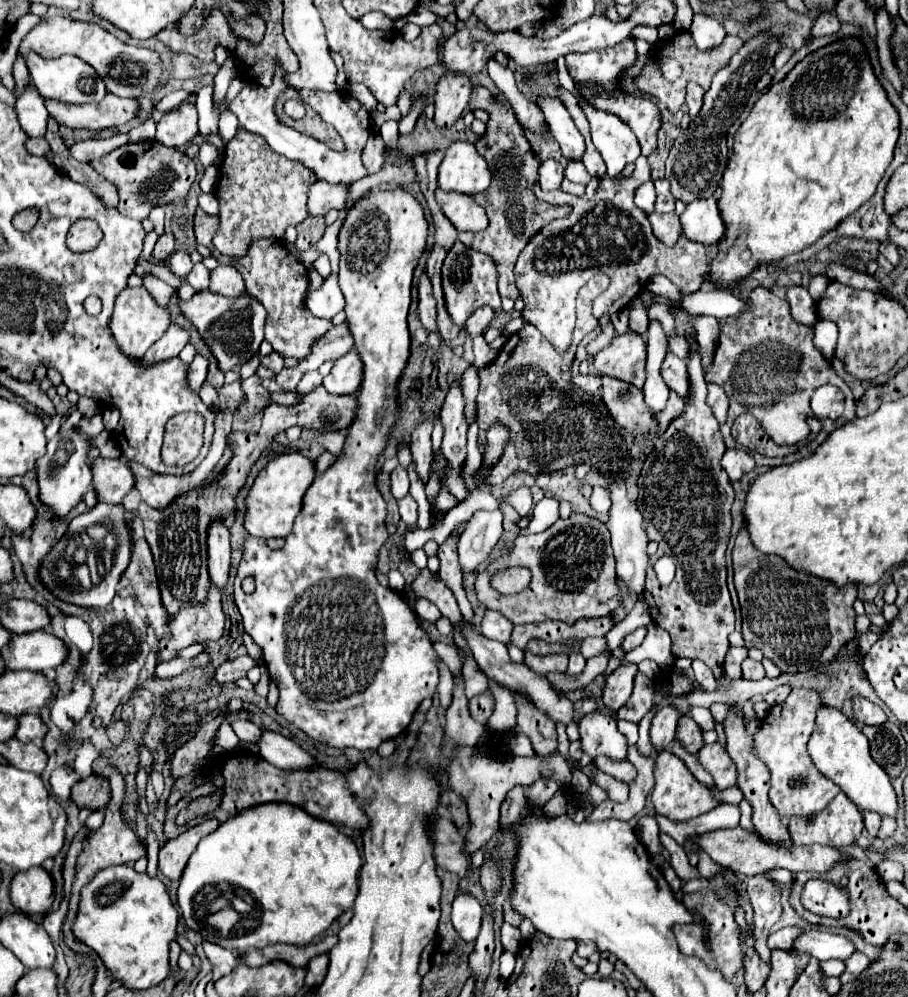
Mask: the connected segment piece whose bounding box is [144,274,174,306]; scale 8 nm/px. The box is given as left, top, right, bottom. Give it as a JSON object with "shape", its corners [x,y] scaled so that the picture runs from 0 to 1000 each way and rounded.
{"shape":[[[161,275],[159,277],[159,289],[172,299],[172,303],[174,305],[185,305],[185,301],[187,301],[187,297],[192,295],[192,289],[189,287],[185,287],[183,283],[178,283],[176,279],[172,279],[172,277],[167,277],[167,275]]]}

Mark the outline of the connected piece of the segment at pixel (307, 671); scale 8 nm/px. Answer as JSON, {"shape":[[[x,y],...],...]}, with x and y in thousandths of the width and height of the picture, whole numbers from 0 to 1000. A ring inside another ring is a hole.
{"shape":[[[434,191],[434,193],[405,193],[401,199],[396,199],[381,215],[379,223],[377,223],[377,229],[374,229],[374,235],[372,235],[372,251],[374,251],[374,273],[372,273],[372,285],[374,285],[374,291],[381,299],[381,323],[385,327],[385,333],[390,337],[390,347],[396,355],[396,359],[401,361],[401,385],[396,387],[396,393],[394,393],[394,401],[396,401],[396,409],[394,409],[394,417],[390,421],[390,425],[385,427],[383,435],[381,435],[381,445],[379,445],[379,457],[374,457],[370,461],[368,467],[363,467],[357,475],[350,475],[346,485],[339,489],[337,497],[335,497],[335,508],[333,508],[333,514],[330,518],[324,522],[324,530],[322,534],[317,536],[315,540],[315,546],[313,550],[308,552],[297,552],[293,548],[293,542],[289,540],[271,540],[269,544],[269,556],[267,556],[267,562],[264,562],[264,568],[262,568],[262,574],[260,574],[260,582],[258,582],[258,602],[260,602],[260,608],[267,616],[267,622],[269,622],[269,632],[278,638],[278,642],[289,650],[291,654],[291,666],[297,674],[297,678],[304,682],[306,686],[306,692],[308,692],[308,700],[306,700],[306,714],[317,722],[322,724],[324,728],[328,728],[330,732],[335,732],[339,738],[352,742],[352,744],[359,744],[368,750],[381,750],[381,748],[388,748],[388,750],[394,750],[394,752],[405,752],[405,750],[416,750],[423,742],[430,742],[430,740],[436,740],[438,736],[443,736],[456,714],[460,712],[463,704],[467,700],[476,700],[478,694],[480,694],[480,688],[482,688],[482,658],[476,650],[476,644],[471,640],[471,636],[465,632],[463,624],[460,624],[460,618],[458,614],[454,612],[454,608],[449,606],[447,598],[432,592],[432,590],[423,590],[416,586],[414,578],[412,578],[412,572],[414,572],[414,564],[416,564],[416,552],[428,539],[425,528],[423,528],[423,520],[426,518],[426,507],[421,499],[421,495],[416,493],[414,489],[414,477],[412,477],[412,463],[414,463],[414,457],[423,451],[423,445],[425,445],[425,435],[427,435],[427,429],[432,425],[432,419],[436,415],[436,383],[438,379],[443,377],[443,371],[447,367],[447,361],[449,361],[449,355],[452,355],[452,335],[449,335],[449,327],[447,327],[447,317],[449,317],[449,307],[452,307],[452,287],[454,287],[454,277],[456,277],[456,269],[460,267],[460,261],[465,259],[467,251],[469,251],[469,241],[471,241],[471,221],[469,221],[469,215],[467,215],[467,209],[465,205],[449,193],[449,191]],[[271,578],[280,578],[282,580],[282,592],[278,596],[271,596],[267,590],[264,590],[264,584],[267,580]]]}

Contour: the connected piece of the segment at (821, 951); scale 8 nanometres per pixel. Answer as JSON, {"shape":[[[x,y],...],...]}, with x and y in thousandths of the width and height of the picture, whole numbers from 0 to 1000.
{"shape":[[[888,933],[874,945],[874,953],[890,955],[892,959],[896,959],[901,963],[916,963],[916,961],[934,963],[943,955],[943,949],[932,939],[925,939],[925,937],[919,937],[919,935]]]}

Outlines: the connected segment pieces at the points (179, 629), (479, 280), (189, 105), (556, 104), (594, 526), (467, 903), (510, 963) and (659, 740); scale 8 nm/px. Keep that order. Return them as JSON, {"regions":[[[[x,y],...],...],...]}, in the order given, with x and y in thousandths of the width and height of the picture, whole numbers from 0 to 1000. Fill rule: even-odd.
{"regions":[[[[231,584],[229,598],[218,608],[205,608],[187,624],[189,638],[176,642],[176,662],[189,662],[196,652],[209,646],[231,646],[247,636],[244,592]]],[[[507,241],[500,243],[496,249],[489,267],[487,267],[487,287],[489,287],[489,299],[491,309],[496,313],[496,319],[509,329],[511,321],[529,307],[540,307],[544,311],[551,309],[551,295],[548,295],[548,273],[542,257],[533,253],[524,253],[515,247],[511,247]]],[[[203,102],[183,112],[172,126],[172,140],[187,148],[198,148],[218,136],[218,112],[214,102]]],[[[595,96],[593,100],[595,110],[599,112],[601,122],[606,124],[606,130],[612,138],[612,142],[617,144],[619,156],[623,160],[632,160],[639,162],[643,152],[645,152],[645,144],[643,144],[643,136],[639,134],[639,130],[632,126],[632,120],[628,118],[626,110],[621,108],[621,104],[612,98],[601,98]]],[[[630,516],[626,522],[615,522],[595,536],[573,536],[559,560],[544,562],[533,574],[526,574],[524,596],[535,610],[553,614],[564,626],[593,626],[599,622],[632,626],[637,620],[670,618],[681,608],[681,584],[670,530],[650,518]],[[564,568],[581,570],[586,582],[570,596],[548,596],[540,588],[540,578]]],[[[504,893],[498,905],[498,927],[507,941],[511,941],[513,945],[522,945],[529,935],[529,923],[531,923],[529,905],[518,895]]],[[[555,955],[551,961],[551,983],[557,983],[566,973],[566,957]]],[[[731,708],[722,714],[716,730],[716,744],[720,748],[736,748],[742,742],[744,724],[751,716],[742,708]]]]}

